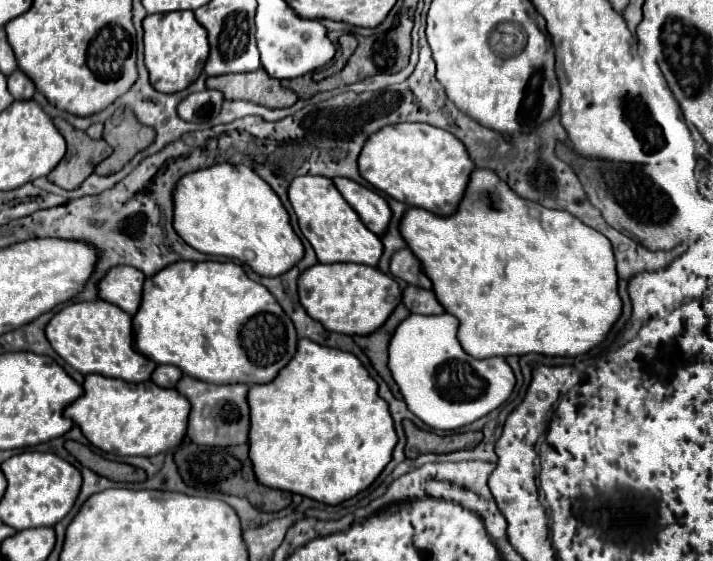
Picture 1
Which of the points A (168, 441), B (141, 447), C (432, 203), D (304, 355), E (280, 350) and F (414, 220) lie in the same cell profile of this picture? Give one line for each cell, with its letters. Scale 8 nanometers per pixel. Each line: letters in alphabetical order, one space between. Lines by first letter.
A B
C
D
E
F

